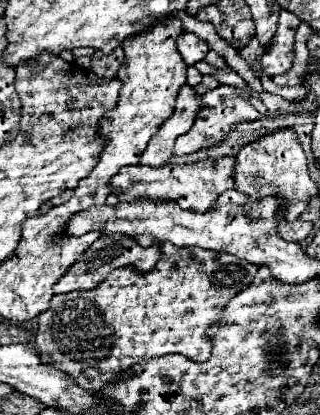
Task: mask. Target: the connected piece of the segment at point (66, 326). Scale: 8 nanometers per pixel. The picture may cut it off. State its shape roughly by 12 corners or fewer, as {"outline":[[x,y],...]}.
{"outline":[[165,243],[39,315],[45,365],[101,391],[141,359],[207,361],[257,275]]}

